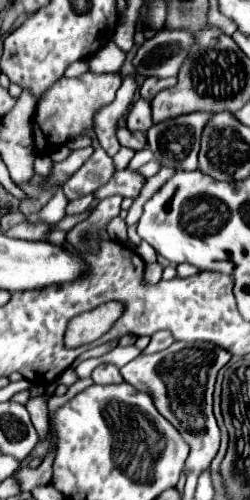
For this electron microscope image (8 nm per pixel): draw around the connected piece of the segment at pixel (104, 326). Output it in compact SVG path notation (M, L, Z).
M108 301L108 303L96 307L88 313L82 313L82 315L74 317L68 323L64 343L68 347L80 347L80 345L88 345L88 343L96 341L98 337L102 337L116 323L116 319L122 313L124 313L122 303Z

